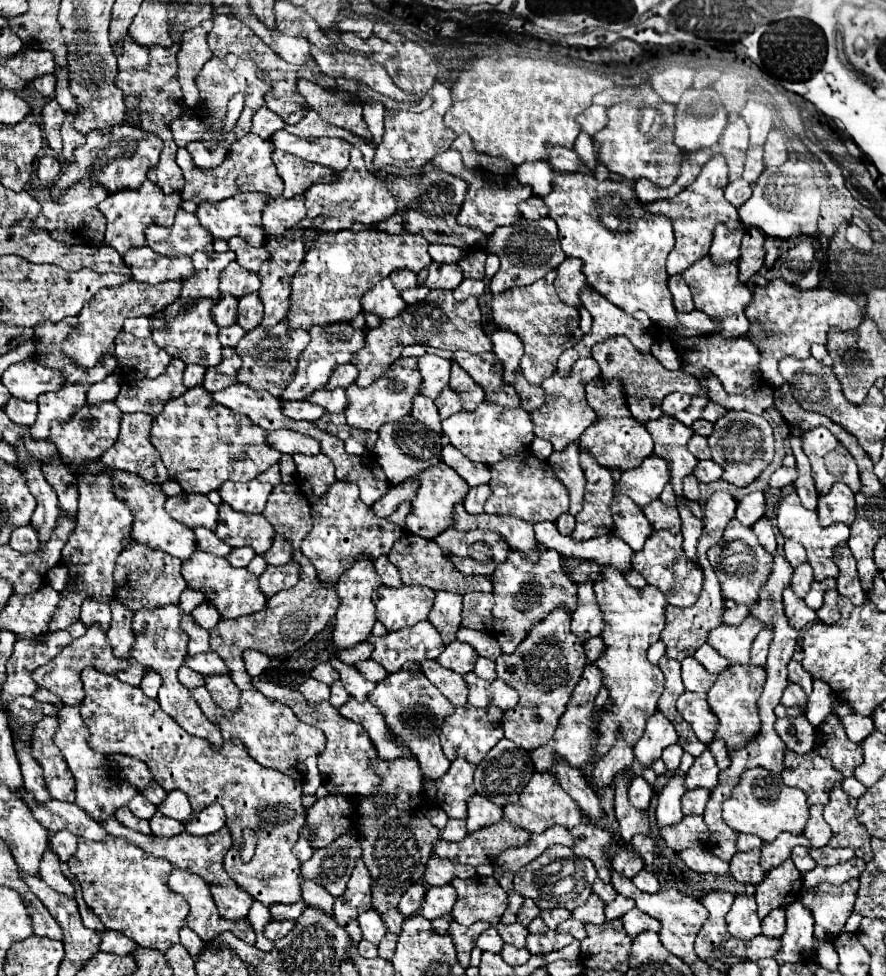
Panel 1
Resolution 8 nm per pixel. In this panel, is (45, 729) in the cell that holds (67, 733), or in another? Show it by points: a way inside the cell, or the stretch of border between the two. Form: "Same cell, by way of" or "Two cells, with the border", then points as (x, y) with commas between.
Two cells, with the border (57, 714), (59, 716), (59, 728), (53, 737), (53, 741), (63, 754), (73, 774), (76, 793), (75, 802)

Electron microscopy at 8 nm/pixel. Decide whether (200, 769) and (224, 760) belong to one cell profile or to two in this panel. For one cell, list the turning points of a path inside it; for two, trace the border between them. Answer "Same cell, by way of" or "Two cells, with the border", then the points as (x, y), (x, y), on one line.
Same cell, by way of (210, 760)

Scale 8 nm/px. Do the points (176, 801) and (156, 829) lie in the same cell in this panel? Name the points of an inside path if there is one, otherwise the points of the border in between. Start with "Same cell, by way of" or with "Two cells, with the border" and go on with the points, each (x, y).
Two cells, with the border (158, 810), (163, 815), (169, 816), (170, 818), (176, 819), (178, 822), (185, 824)

